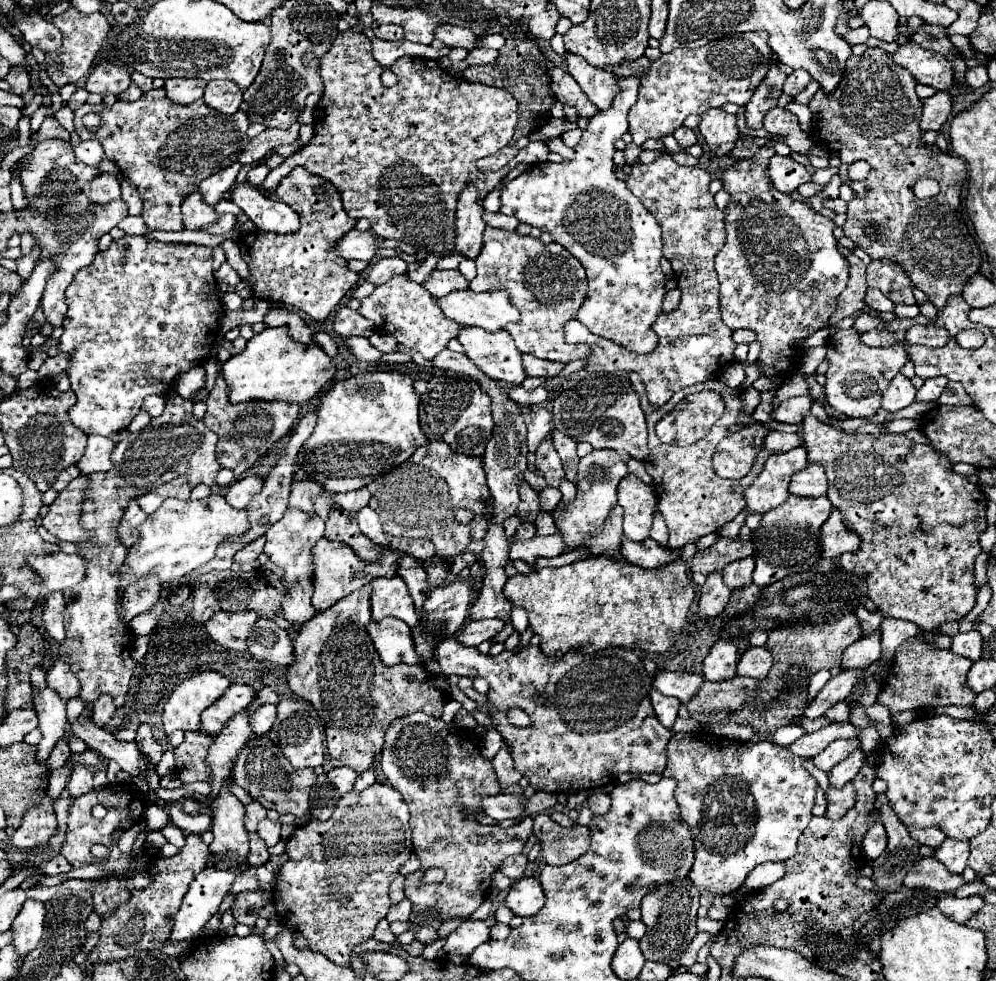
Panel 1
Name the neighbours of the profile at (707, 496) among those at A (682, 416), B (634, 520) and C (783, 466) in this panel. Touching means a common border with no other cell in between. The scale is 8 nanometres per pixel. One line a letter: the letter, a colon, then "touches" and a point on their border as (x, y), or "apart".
A: touches (674, 408)
B: touches (656, 496)
C: touches (754, 479)

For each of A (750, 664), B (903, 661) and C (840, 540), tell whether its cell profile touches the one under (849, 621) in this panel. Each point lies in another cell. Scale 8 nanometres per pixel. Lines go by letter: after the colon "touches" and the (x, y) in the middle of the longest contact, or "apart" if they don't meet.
A: touches (771, 664)
B: apart
C: apart

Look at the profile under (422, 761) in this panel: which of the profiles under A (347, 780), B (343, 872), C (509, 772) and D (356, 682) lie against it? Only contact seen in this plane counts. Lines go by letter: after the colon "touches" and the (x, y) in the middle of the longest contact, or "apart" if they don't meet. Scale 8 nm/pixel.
A: apart
B: touches (408, 812)
C: touches (498, 779)
D: touches (402, 717)

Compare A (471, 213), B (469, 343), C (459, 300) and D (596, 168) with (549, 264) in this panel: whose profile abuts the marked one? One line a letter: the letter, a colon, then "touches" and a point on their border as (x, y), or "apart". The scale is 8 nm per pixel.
A: touches (482, 242)
B: touches (514, 341)
C: touches (508, 300)
D: touches (584, 270)

